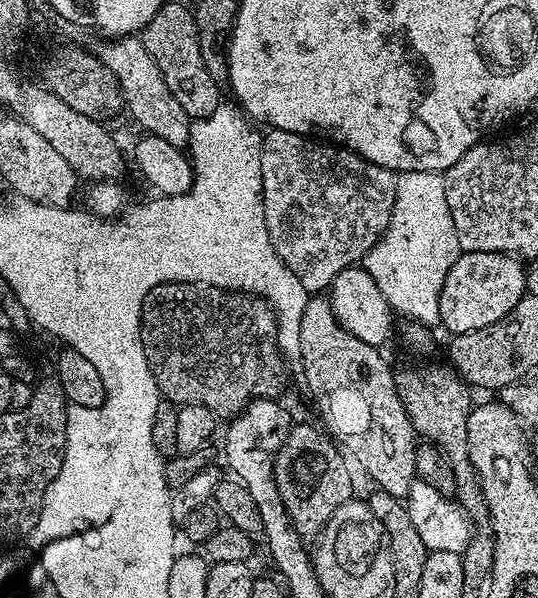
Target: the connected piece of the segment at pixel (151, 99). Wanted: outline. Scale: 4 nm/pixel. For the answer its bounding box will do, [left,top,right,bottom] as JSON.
[98,35,190,146]

